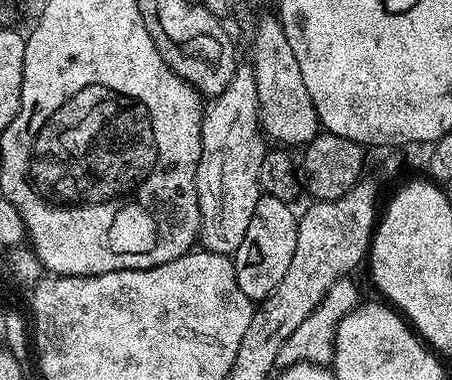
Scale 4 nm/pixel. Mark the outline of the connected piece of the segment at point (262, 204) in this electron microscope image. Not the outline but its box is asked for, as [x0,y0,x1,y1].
[231,193,298,299]

